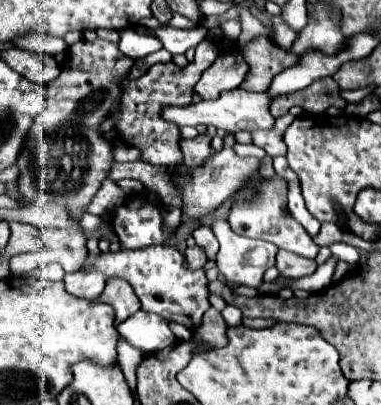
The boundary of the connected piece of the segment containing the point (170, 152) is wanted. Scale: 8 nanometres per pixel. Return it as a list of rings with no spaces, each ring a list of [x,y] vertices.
[[[204,40],[198,44],[194,62],[190,62],[186,68],[178,68],[174,62],[166,64],[154,64],[140,80],[130,80],[124,78],[120,82],[122,88],[122,98],[118,108],[112,112],[116,118],[116,128],[120,132],[120,138],[126,140],[130,146],[142,150],[142,160],[150,162],[154,166],[168,166],[168,168],[178,168],[182,162],[182,154],[178,152],[178,142],[180,142],[180,130],[176,124],[168,124],[160,120],[160,108],[164,104],[176,104],[184,106],[192,102],[192,88],[196,86],[196,80],[200,80],[202,72],[216,60],[218,48]]]

